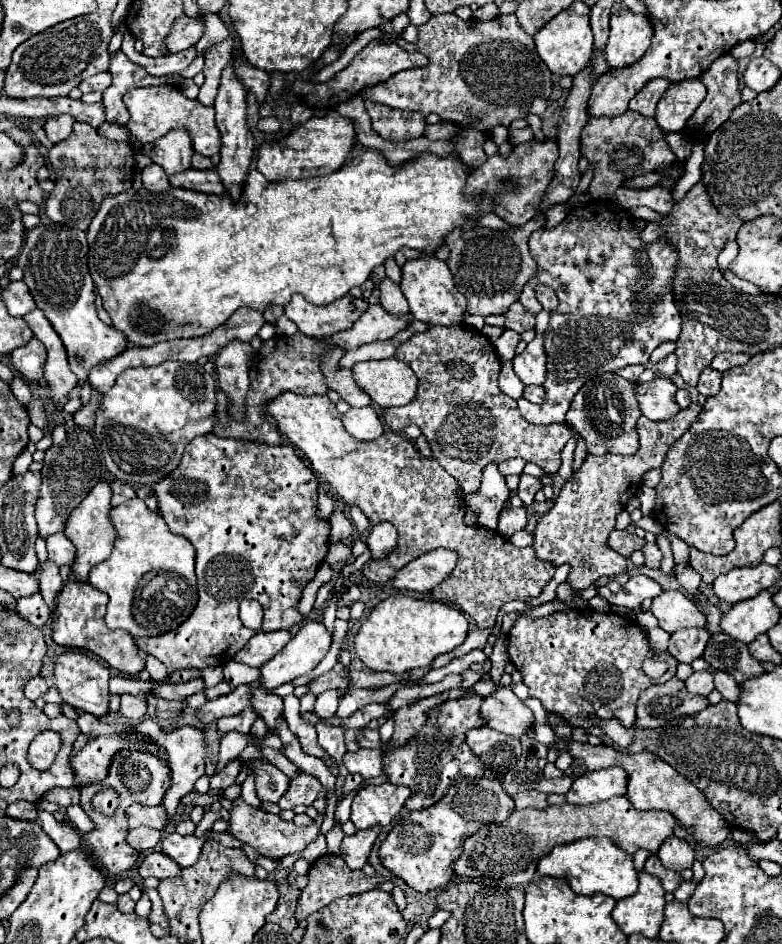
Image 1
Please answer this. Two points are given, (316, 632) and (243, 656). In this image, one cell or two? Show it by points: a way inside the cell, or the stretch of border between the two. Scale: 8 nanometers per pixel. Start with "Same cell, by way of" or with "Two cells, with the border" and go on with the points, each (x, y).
Two cells, with the border (259, 668), (264, 663), (271, 661), (272, 657), (278, 655), (293, 637)

